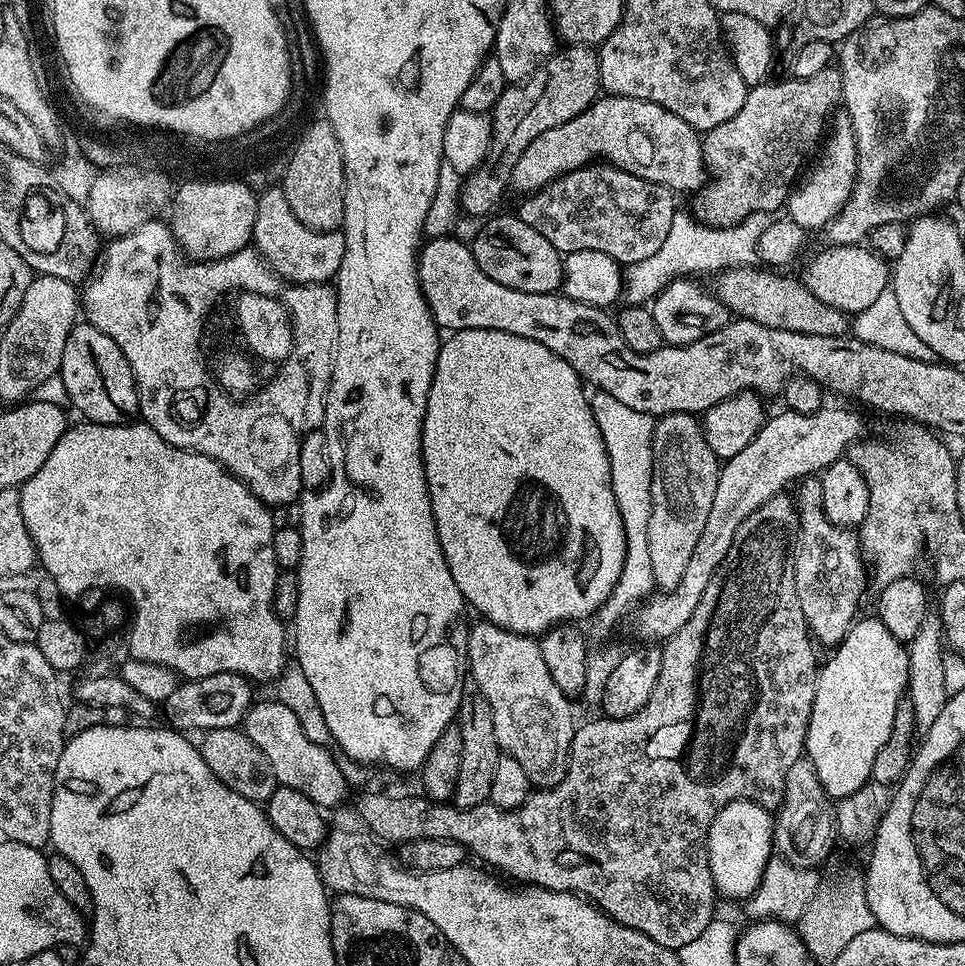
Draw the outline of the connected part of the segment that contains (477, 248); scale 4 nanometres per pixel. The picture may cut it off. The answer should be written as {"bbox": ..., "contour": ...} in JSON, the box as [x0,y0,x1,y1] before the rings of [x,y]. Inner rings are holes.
{"bbox":[470,215,564,294],"contour":[[[493,215],[485,219],[484,224],[470,240],[474,254],[474,262],[486,278],[494,278],[502,286],[510,286],[510,290],[526,290],[526,294],[546,294],[556,292],[564,282],[564,256],[557,248],[550,246],[534,226],[526,226],[519,215]]]}

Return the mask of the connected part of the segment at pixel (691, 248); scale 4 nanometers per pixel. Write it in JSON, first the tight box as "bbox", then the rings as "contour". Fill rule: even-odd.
{"bbox":[626,210,774,306],"contour":[[[680,210],[677,211],[676,217],[674,218],[674,222],[670,222],[670,234],[666,234],[665,240],[662,241],[662,246],[658,246],[658,251],[654,254],[650,254],[650,258],[642,258],[642,262],[638,262],[637,264],[627,265],[626,268],[626,300],[628,296],[627,303],[632,306],[644,306],[649,302],[655,300],[656,296],[661,292],[663,288],[666,287],[670,283],[671,280],[675,280],[677,278],[687,277],[689,274],[696,274],[692,272],[712,272],[711,274],[719,274],[724,271],[726,268],[743,268],[745,266],[752,266],[757,263],[758,257],[756,255],[756,251],[758,250],[758,242],[762,238],[763,232],[766,231],[766,226],[770,226],[773,222],[774,216],[773,213],[770,212],[755,212],[754,214],[750,214],[746,219],[742,222],[738,222],[734,226],[730,226],[729,228],[711,228],[708,224],[703,224],[701,220],[696,219],[695,215],[689,214],[687,211]]]}

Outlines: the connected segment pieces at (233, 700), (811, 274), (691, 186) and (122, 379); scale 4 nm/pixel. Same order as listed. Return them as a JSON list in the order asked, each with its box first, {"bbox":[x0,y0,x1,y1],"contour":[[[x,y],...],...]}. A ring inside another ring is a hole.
[{"bbox":[162,672,254,734],"contour":[[[236,672],[210,674],[206,678],[184,680],[177,683],[174,694],[163,701],[162,716],[170,722],[171,727],[183,730],[185,733],[203,734],[213,732],[215,728],[234,728],[243,721],[244,715],[254,703],[252,696],[253,681],[246,676],[239,676]]]},{"bbox":[802,244,890,314],"contour":[[[833,244],[824,246],[805,266],[802,279],[806,290],[816,298],[822,298],[828,306],[846,314],[855,314],[871,306],[878,294],[889,291],[890,264],[864,244]]]},{"bbox":[510,94,706,194],"contour":[[[604,94],[570,122],[538,134],[522,150],[510,188],[519,194],[539,192],[558,177],[593,162],[613,164],[638,178],[671,188],[676,194],[695,194],[706,183],[701,133],[654,102]]]},{"bbox":[59,322,140,424],"contour":[[[78,322],[66,338],[59,376],[66,386],[68,404],[81,412],[85,421],[94,424],[126,424],[140,416],[140,395],[130,362],[122,350],[102,330],[87,322]]]}]

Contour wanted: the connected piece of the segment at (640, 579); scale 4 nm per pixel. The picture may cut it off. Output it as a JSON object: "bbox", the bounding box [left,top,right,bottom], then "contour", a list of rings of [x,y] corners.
{"bbox":[590,390,657,628],"contour":[[[599,390],[591,393],[590,403],[594,422],[598,422],[598,430],[602,430],[602,442],[606,442],[614,502],[618,502],[618,514],[622,514],[626,534],[626,562],[622,566],[622,574],[598,613],[601,626],[612,628],[623,616],[631,617],[654,588],[646,526],[650,522],[652,439],[657,421],[650,414],[642,414],[642,410],[630,410],[630,406],[618,402],[618,398]]]}

